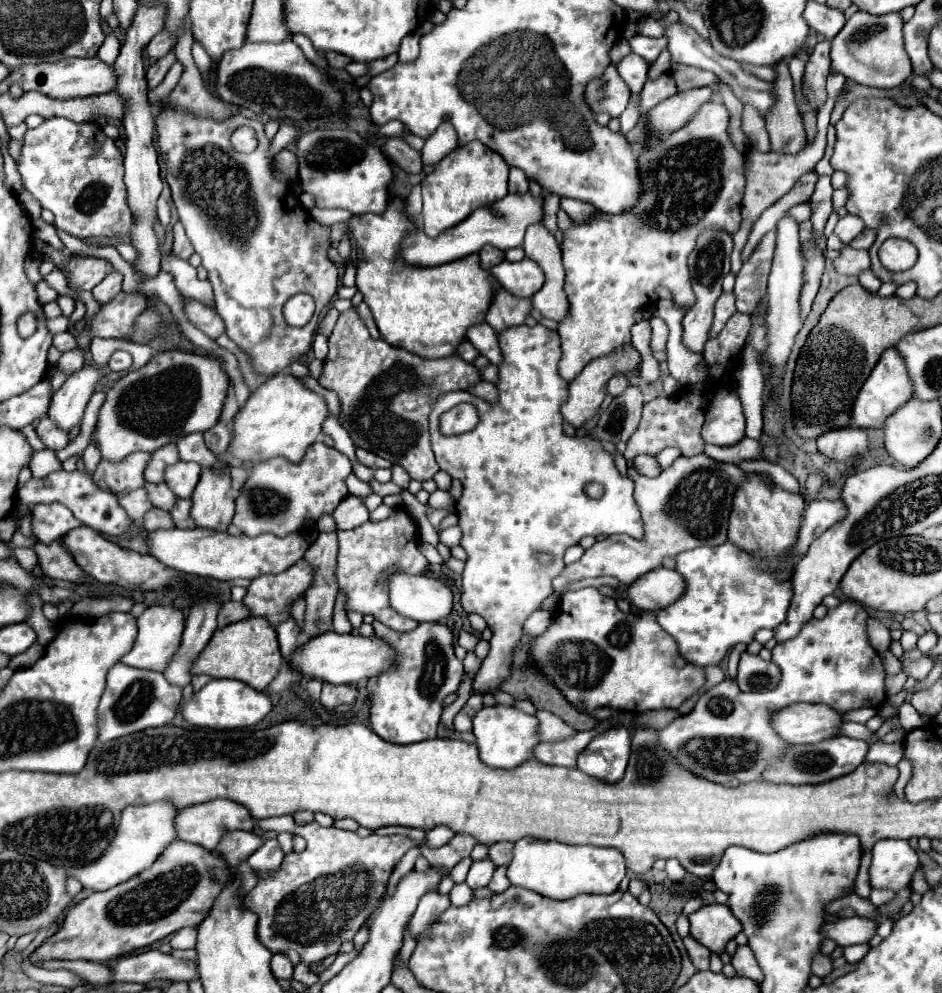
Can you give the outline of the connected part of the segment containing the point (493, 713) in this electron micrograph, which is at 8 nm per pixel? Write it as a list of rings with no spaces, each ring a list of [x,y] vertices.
[[[506,705],[480,709],[480,713],[476,713],[474,717],[474,735],[476,735],[476,747],[480,751],[480,759],[496,769],[514,769],[534,759],[534,747],[540,743],[536,715],[526,715]]]

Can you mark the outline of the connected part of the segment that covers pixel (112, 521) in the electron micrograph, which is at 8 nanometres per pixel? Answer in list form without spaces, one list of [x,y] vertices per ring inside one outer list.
[[[56,471],[50,473],[44,479],[32,479],[24,487],[18,489],[18,503],[24,505],[36,505],[36,503],[62,503],[66,505],[76,519],[80,519],[84,525],[90,525],[102,535],[108,537],[120,537],[126,531],[132,529],[132,519],[126,515],[122,505],[118,503],[118,497],[114,493],[102,491],[88,473],[84,471]]]

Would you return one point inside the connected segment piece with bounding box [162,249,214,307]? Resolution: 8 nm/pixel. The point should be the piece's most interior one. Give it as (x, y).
(191, 287)

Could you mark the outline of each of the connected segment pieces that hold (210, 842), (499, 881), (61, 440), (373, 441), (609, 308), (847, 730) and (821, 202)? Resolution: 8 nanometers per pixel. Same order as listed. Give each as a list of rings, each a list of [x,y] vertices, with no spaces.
[[[214,799],[210,803],[200,803],[200,805],[190,805],[186,809],[180,809],[174,819],[174,827],[176,827],[176,839],[186,841],[186,843],[194,843],[194,845],[200,845],[200,847],[212,851],[224,833],[236,831],[236,829],[252,831],[254,819],[238,803],[228,801],[228,799]]]
[[[500,865],[496,871],[494,871],[494,877],[490,879],[488,883],[488,889],[492,893],[502,893],[510,887],[510,881],[508,881],[508,875],[506,875],[506,865]]]
[[[50,417],[40,419],[36,433],[44,441],[44,445],[52,451],[58,451],[58,449],[66,447],[66,443],[68,443],[68,433],[64,429],[60,429]]]
[[[348,309],[340,315],[330,339],[330,353],[324,359],[324,373],[318,383],[326,389],[338,393],[342,403],[340,425],[350,433],[356,447],[376,453],[382,459],[388,459],[392,465],[400,465],[408,471],[408,475],[416,481],[430,481],[438,473],[438,465],[432,457],[430,433],[428,433],[428,417],[432,405],[436,405],[440,393],[446,391],[468,391],[476,383],[482,381],[480,371],[466,363],[464,359],[452,355],[450,359],[422,359],[414,353],[408,353],[398,347],[390,347],[384,339],[372,339],[364,323],[358,319],[356,309]]]
[[[704,103],[682,129],[640,151],[638,175],[642,179],[642,195],[634,207],[618,215],[594,211],[588,221],[572,221],[570,229],[564,231],[564,291],[570,299],[570,315],[558,325],[558,335],[562,339],[562,359],[558,363],[558,373],[564,381],[572,381],[588,361],[610,353],[614,347],[630,343],[630,327],[636,323],[634,315],[638,309],[656,305],[658,287],[666,287],[674,295],[674,301],[688,309],[694,301],[694,293],[690,287],[686,259],[696,245],[698,233],[706,227],[720,227],[728,233],[738,231],[742,221],[740,203],[746,183],[742,167],[744,155],[738,153],[728,139],[728,117],[730,115],[724,103]]]
[[[842,723],[838,731],[840,731],[840,735],[852,737],[852,739],[862,739],[862,741],[868,741],[874,735],[864,725],[860,725],[860,723]]]
[[[824,175],[818,179],[816,183],[816,191],[814,195],[810,197],[810,205],[812,205],[812,225],[814,225],[814,235],[820,237],[822,231],[824,231],[824,225],[828,221],[828,215],[834,211],[832,209],[832,193],[834,193],[834,187],[830,183],[830,177]]]

